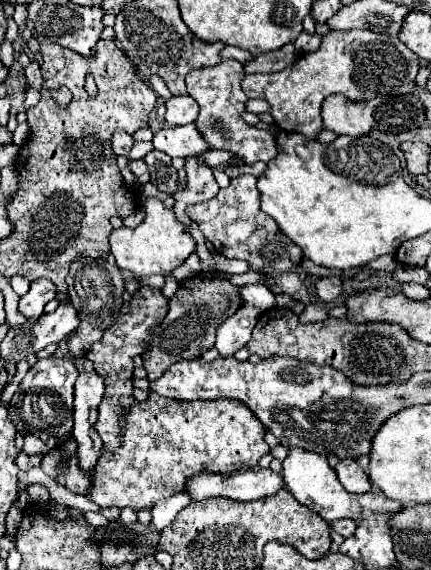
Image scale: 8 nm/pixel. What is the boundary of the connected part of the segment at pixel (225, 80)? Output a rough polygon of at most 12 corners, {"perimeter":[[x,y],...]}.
{"perimeter":[[244,65],[192,69],[194,125],[230,165],[268,163],[276,137],[242,119]]}

